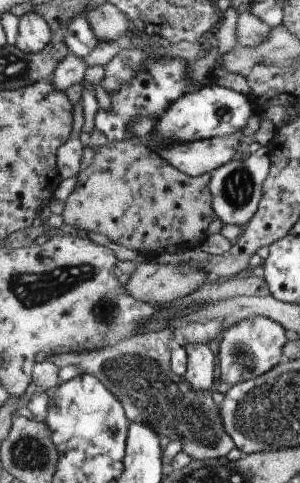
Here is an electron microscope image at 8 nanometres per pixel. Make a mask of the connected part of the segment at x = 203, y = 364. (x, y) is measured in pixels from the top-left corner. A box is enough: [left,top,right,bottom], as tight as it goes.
[184,343,217,392]

